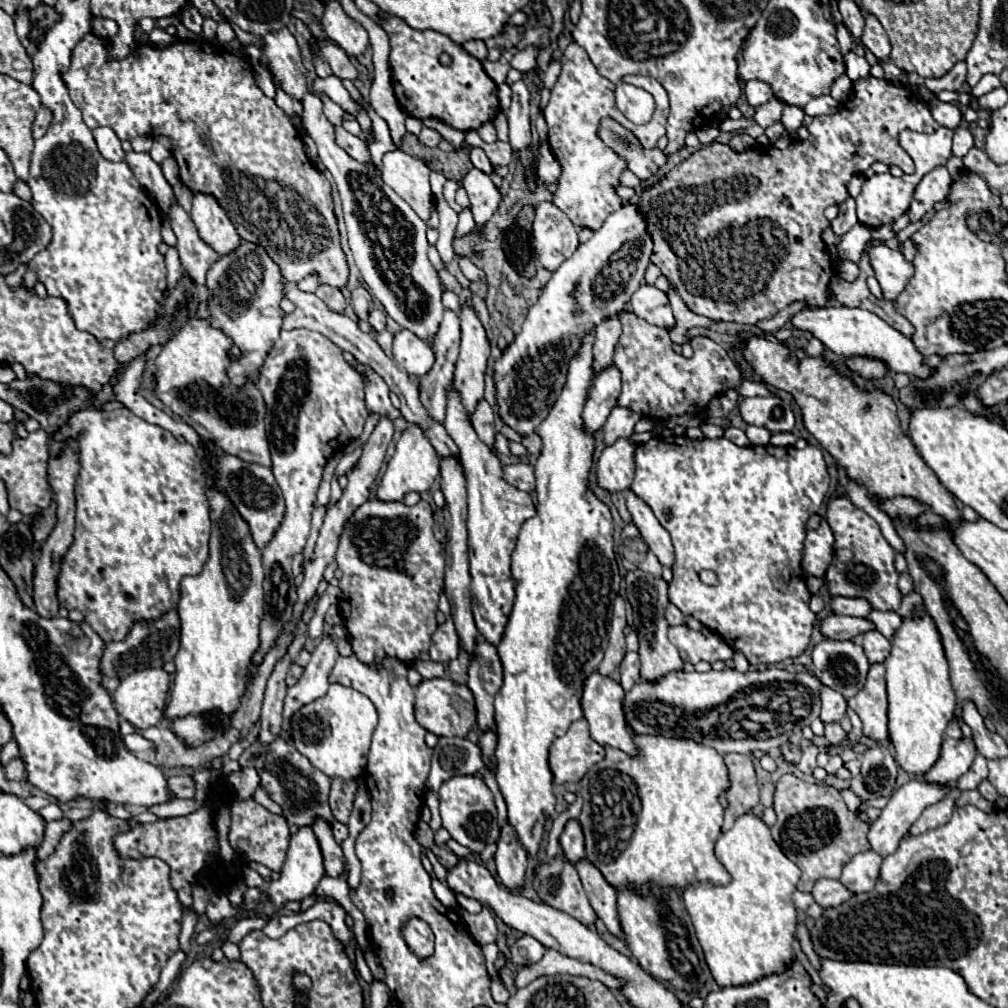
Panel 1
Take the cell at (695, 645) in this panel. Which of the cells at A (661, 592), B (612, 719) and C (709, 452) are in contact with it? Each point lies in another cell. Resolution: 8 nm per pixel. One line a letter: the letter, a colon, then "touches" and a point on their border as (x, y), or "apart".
A: touches (674, 645)
B: apart
C: touches (724, 640)

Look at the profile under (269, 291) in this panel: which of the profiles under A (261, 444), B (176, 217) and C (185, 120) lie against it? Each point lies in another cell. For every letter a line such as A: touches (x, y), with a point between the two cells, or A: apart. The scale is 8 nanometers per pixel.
A: touches (228, 357)
B: touches (209, 268)
C: touches (268, 254)

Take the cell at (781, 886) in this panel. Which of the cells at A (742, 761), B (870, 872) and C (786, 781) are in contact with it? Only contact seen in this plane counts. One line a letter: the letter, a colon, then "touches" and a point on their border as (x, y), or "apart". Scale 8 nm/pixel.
A: touches (735, 821)
B: apart
C: touches (787, 857)

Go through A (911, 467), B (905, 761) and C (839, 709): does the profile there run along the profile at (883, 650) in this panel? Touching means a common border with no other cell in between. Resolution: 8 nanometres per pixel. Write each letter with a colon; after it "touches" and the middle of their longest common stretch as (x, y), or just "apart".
A: apart
B: touches (889, 652)
C: apart

